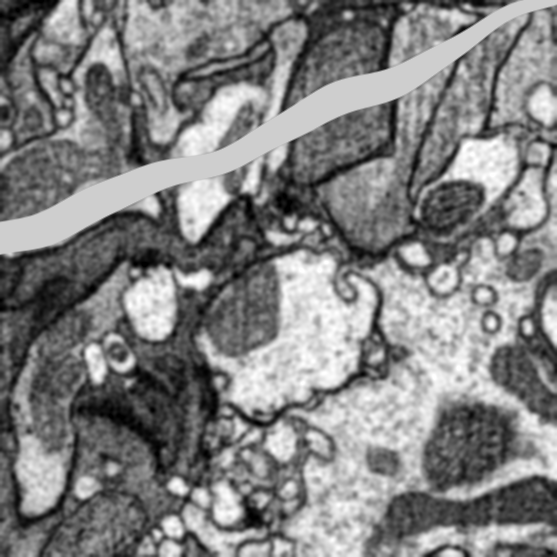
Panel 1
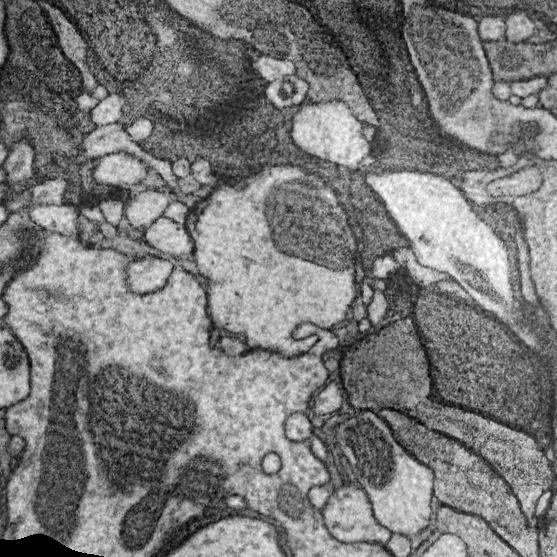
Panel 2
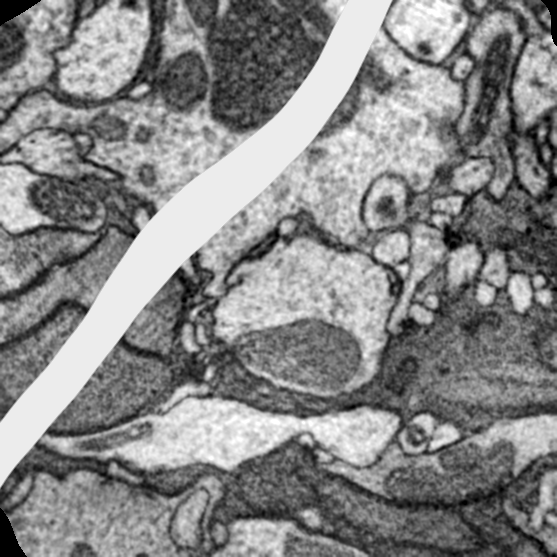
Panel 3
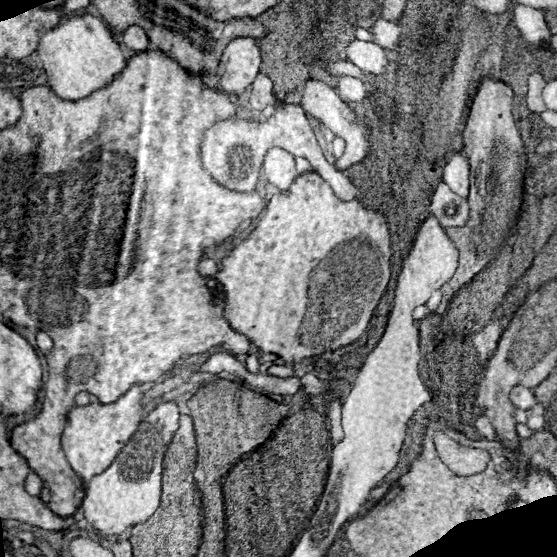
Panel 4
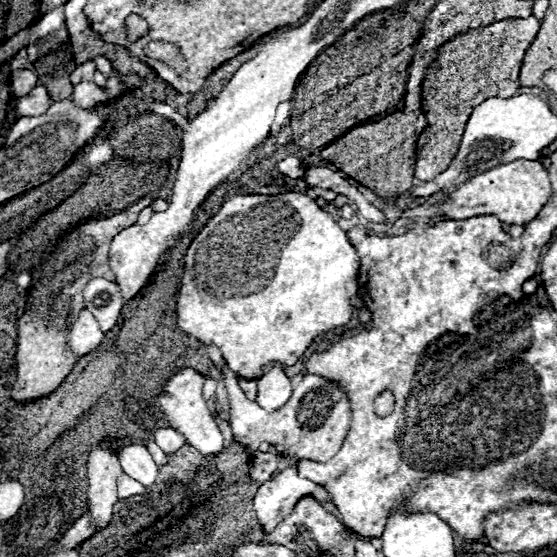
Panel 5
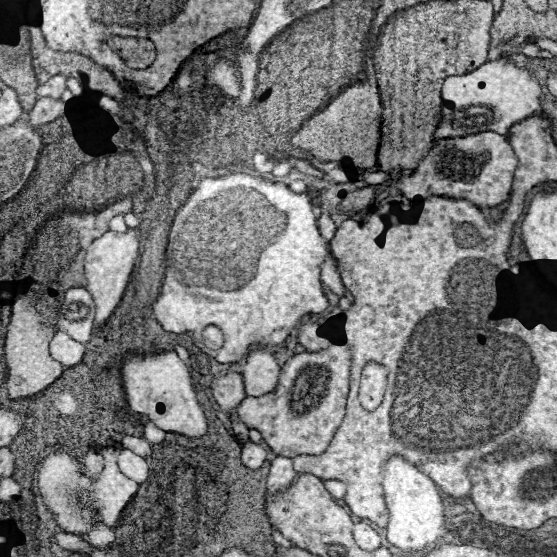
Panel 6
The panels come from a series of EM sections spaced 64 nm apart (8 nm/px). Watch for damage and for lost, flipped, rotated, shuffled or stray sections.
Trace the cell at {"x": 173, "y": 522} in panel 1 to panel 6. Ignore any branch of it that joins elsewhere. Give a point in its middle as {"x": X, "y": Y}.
{"x": 133, "y": 466}

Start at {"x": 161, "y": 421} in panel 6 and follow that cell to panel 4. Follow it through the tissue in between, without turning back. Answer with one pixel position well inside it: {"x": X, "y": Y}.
{"x": 323, "y": 103}

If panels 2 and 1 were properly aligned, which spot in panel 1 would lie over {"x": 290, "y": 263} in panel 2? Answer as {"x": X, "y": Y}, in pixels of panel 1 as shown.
{"x": 283, "y": 314}

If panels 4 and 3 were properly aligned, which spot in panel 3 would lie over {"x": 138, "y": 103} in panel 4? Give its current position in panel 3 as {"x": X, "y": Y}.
{"x": 404, "y": 97}

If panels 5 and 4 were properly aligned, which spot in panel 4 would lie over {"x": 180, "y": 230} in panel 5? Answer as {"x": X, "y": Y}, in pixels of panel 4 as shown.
{"x": 401, "y": 296}

